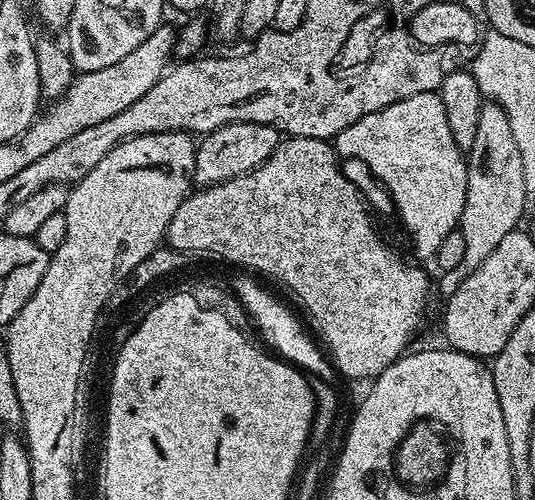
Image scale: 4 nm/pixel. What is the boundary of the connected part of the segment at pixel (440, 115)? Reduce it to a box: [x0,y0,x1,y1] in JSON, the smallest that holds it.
[332,91,468,260]

